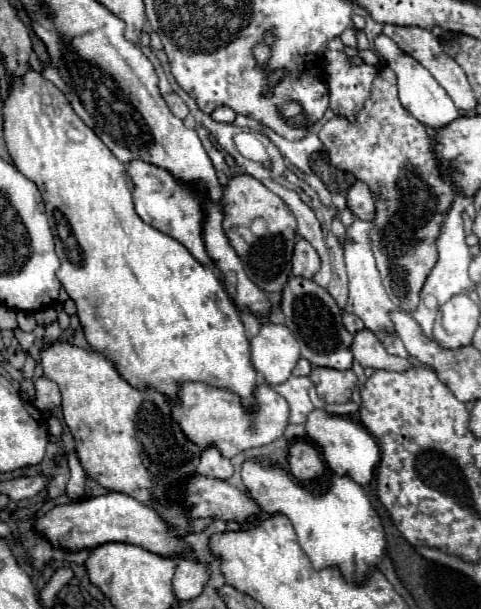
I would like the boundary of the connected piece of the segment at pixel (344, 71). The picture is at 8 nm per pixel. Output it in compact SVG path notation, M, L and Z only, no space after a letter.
M333 38L329 44L327 44L327 52L323 56L323 66L325 66L325 78L327 78L327 84L329 84L329 96L331 96L331 104L329 108L333 110L335 116L341 116L341 118L347 118L349 122L355 120L355 116L359 114L359 110L363 108L363 104L367 102L369 98L369 92L371 92L371 84L373 84L373 78L377 74L377 68L375 66L369 66L369 64L361 64L361 66L353 66L347 58L347 54L343 52L343 42L339 38Z

